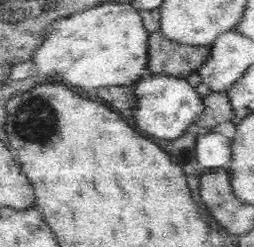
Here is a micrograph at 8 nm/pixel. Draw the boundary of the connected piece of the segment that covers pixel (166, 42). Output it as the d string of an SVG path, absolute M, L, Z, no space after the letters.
M160 28L158 32L152 33L150 51L151 71L179 77L199 71L211 58L213 44L182 44L166 36Z

